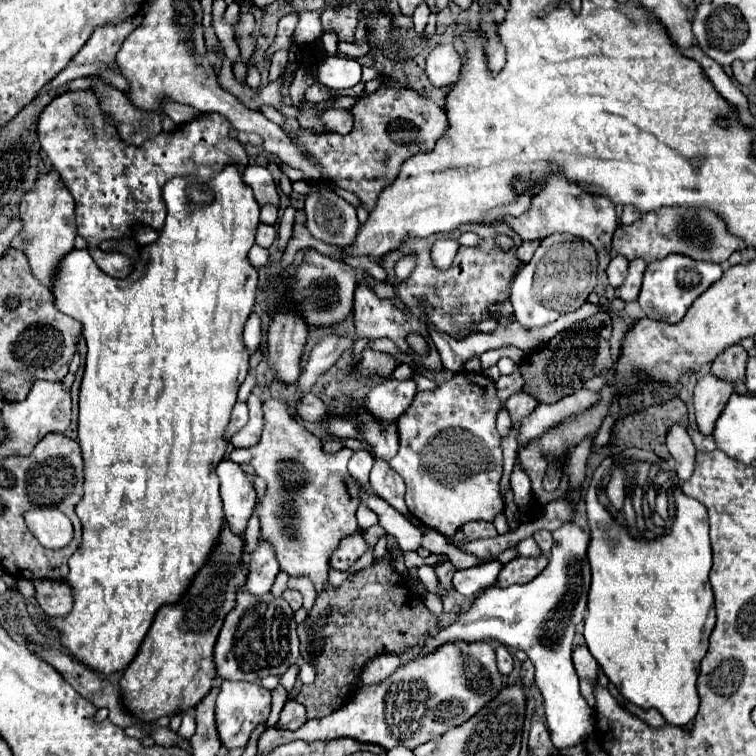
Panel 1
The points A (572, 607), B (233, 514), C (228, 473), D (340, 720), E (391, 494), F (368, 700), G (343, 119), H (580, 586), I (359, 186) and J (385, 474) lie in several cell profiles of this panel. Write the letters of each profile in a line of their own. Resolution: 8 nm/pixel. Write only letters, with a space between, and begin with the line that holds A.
A H
B C
D F
E J
G
I

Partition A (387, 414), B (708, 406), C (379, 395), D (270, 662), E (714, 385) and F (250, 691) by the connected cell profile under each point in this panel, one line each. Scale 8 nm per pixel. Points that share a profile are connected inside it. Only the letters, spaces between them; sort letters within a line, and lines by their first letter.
A C
B E
D
F

